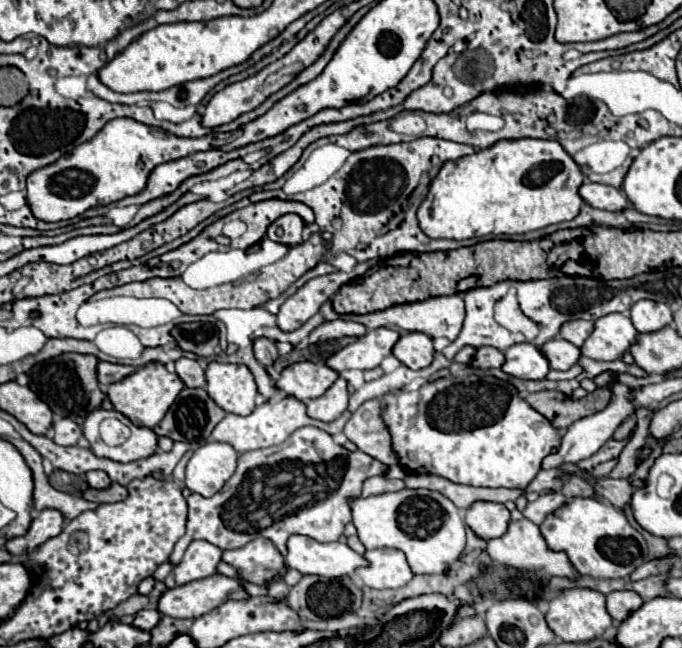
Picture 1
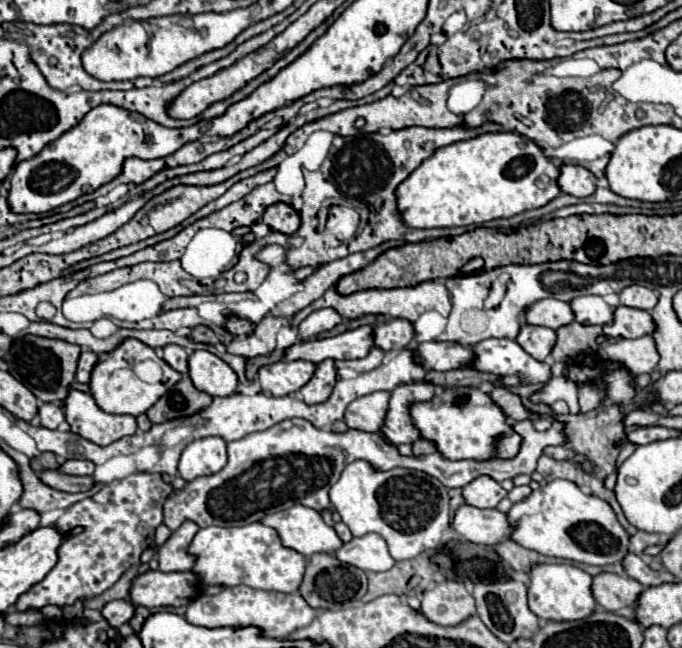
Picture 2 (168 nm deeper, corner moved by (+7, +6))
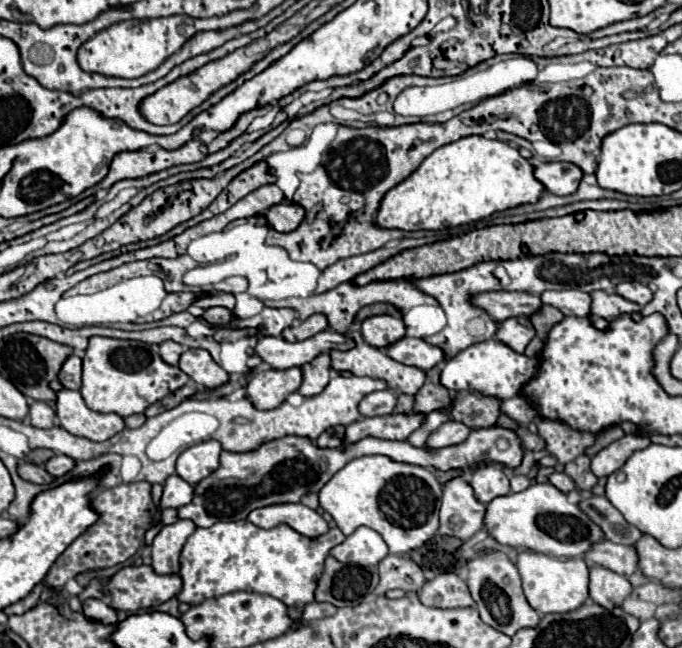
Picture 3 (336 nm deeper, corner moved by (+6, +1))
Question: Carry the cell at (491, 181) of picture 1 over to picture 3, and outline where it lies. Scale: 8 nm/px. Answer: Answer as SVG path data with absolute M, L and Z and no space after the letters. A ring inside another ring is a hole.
M469 135L459 141L447 143L439 149L435 149L429 157L423 159L423 163L399 185L389 189L385 197L381 199L379 211L375 215L375 223L379 227L387 229L405 229L405 231L417 231L417 229L443 229L443 227L457 227L465 225L483 217L489 217L497 211L505 211L511 207L517 207L521 203L535 203L545 187L537 179L533 179L533 165L529 165L527 159L519 155L517 149L509 147L503 141L489 141L479 135Z

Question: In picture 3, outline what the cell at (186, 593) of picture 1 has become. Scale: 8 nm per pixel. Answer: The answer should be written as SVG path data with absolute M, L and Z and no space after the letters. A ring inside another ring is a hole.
M149 565L121 567L103 583L115 611L153 609L181 591L179 575L157 575Z

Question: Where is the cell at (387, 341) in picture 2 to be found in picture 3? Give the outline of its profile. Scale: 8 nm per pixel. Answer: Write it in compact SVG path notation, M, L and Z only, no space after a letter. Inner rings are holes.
M373 315L361 323L361 335L369 345L383 349L385 343L393 343L393 339L405 335L405 325L393 315Z

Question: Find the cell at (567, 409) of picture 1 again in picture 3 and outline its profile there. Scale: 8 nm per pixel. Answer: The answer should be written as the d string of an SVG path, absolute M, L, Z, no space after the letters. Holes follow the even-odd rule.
M461 393L451 403L451 419L465 423L471 429L491 427L499 417L499 399Z

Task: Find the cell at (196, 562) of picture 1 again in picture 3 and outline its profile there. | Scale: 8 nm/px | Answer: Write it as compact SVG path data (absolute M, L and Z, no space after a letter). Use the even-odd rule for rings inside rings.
M179 519L155 535L151 543L151 567L159 575L171 575L179 571L179 553L187 537L195 531L195 523L189 519Z

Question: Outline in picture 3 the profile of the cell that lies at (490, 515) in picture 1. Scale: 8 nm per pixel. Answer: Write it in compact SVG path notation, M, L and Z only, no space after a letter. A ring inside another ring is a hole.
M497 465L479 467L471 477L471 487L481 503L489 503L489 499L495 499L497 495L507 495L511 491L509 477Z

